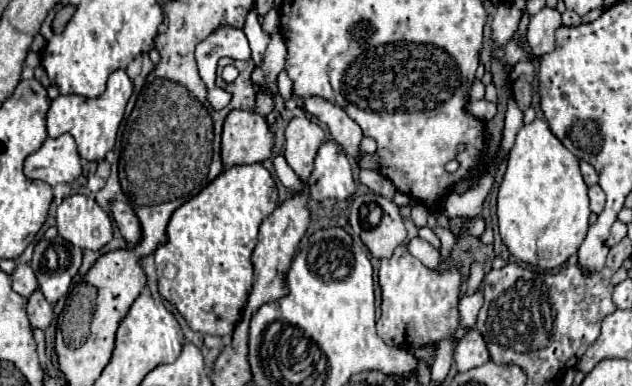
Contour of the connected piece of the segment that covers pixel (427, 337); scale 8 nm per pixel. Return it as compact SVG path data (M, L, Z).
M400 245L392 257L380 261L378 283L382 289L382 305L380 319L376 321L380 339L390 347L406 349L408 353L414 353L418 361L432 365L436 357L436 345L442 339L456 341L454 333L460 325L458 299L462 281L464 277L454 263L448 267L428 269L414 259L414 255L410 255L406 245Z

